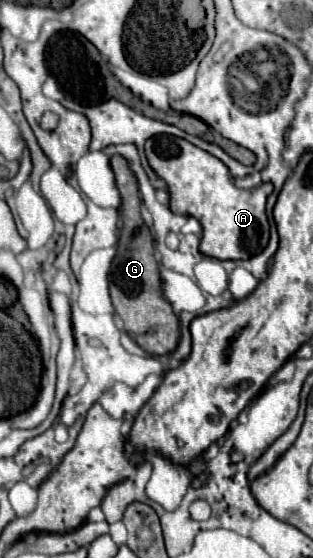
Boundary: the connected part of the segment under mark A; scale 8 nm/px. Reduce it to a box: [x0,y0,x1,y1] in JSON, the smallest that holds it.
[144,135,274,259]

